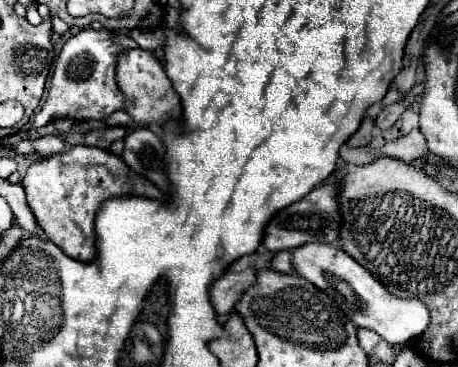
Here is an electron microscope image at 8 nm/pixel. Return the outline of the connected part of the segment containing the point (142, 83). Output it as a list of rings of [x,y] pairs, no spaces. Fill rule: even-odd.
[[[133,48],[133,50],[125,50],[125,54],[119,54],[121,58],[117,60],[117,86],[119,90],[125,94],[125,102],[123,102],[123,110],[139,124],[163,124],[167,120],[167,116],[179,118],[181,114],[181,102],[179,102],[179,94],[173,90],[171,80],[167,78],[161,62],[153,56],[153,52],[143,50],[143,48]]]

